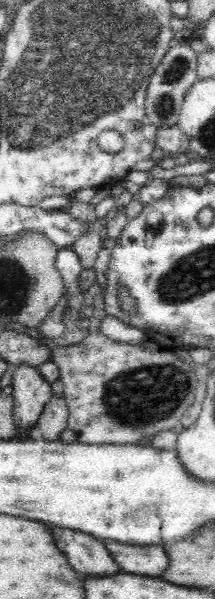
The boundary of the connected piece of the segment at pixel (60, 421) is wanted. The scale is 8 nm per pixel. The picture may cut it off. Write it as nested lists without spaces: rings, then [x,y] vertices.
[[[54,395],[38,420],[36,437],[45,441],[59,440],[63,431],[67,429],[68,421],[69,411],[65,399]]]

